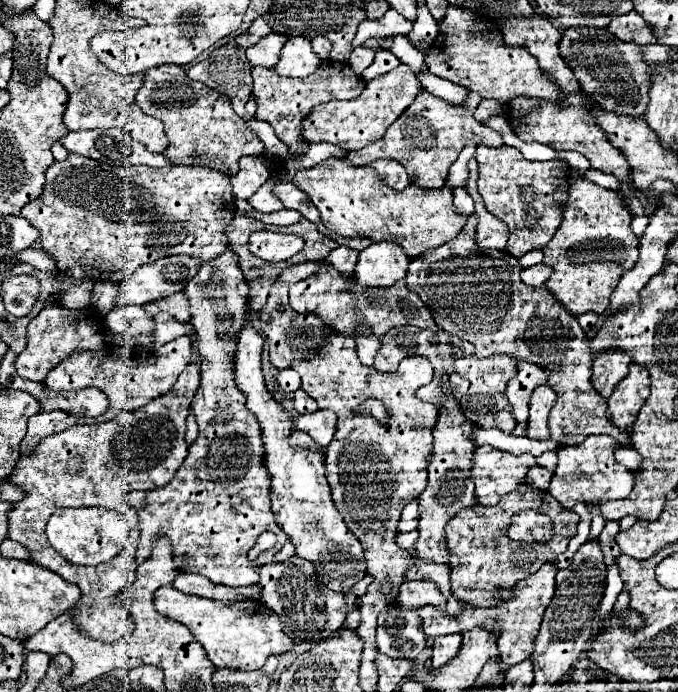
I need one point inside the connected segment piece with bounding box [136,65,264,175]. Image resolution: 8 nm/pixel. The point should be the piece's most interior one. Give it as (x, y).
(202, 129)

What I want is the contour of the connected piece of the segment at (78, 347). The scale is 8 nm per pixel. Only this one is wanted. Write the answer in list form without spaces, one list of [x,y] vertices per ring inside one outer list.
[[[46,305],[32,325],[28,325],[28,345],[16,359],[16,371],[20,377],[30,381],[44,381],[46,375],[70,357],[74,351],[100,351],[104,347],[104,319],[92,309],[72,311],[60,305]]]

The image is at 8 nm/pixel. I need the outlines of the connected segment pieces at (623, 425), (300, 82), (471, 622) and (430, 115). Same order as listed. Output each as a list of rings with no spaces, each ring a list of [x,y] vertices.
[[[630,365],[630,373],[614,389],[608,399],[608,415],[620,429],[630,429],[636,421],[638,407],[646,403],[650,395],[650,373],[646,367]]]
[[[324,61],[322,67],[318,67],[318,73],[308,75],[306,79],[280,77],[276,71],[272,71],[268,67],[254,67],[252,77],[254,77],[252,95],[258,99],[256,119],[272,125],[278,139],[288,145],[290,161],[294,161],[296,157],[300,157],[308,151],[308,141],[302,139],[300,123],[316,105],[332,101],[332,99],[356,99],[366,87],[362,77],[354,75],[354,71],[350,71],[350,67],[346,63],[338,63],[338,61],[332,61],[332,63]]]
[[[546,563],[534,575],[530,575],[528,579],[524,579],[516,585],[512,599],[498,603],[494,607],[488,607],[488,609],[468,605],[468,609],[462,611],[462,615],[456,619],[450,619],[448,615],[440,615],[440,611],[436,611],[434,607],[422,607],[422,609],[418,609],[418,615],[422,617],[424,633],[438,637],[438,635],[450,635],[450,633],[464,633],[464,631],[474,629],[474,627],[500,629],[500,639],[498,639],[500,659],[506,665],[518,665],[518,663],[530,659],[530,655],[534,653],[534,639],[538,635],[542,615],[544,615],[544,611],[550,605],[550,599],[554,595],[554,585],[556,585],[554,577],[556,577],[554,565]]]
[[[420,91],[416,101],[388,127],[386,135],[380,141],[370,143],[360,151],[350,151],[346,157],[352,165],[358,165],[358,167],[370,165],[376,159],[396,159],[398,163],[402,163],[402,167],[406,169],[414,185],[424,189],[440,189],[446,183],[450,165],[458,159],[468,139],[484,143],[488,147],[502,145],[500,133],[496,133],[486,125],[480,125],[472,117],[474,105],[478,105],[480,99],[482,97],[478,93],[470,91],[466,97],[466,103],[452,105],[450,101],[444,101],[428,91]]]

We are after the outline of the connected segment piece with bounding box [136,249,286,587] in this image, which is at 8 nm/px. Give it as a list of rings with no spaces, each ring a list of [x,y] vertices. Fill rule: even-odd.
[[[228,249],[220,257],[202,263],[184,293],[190,301],[190,325],[198,337],[202,363],[202,381],[190,405],[200,433],[188,449],[186,463],[182,463],[176,477],[166,487],[150,491],[146,507],[138,509],[140,545],[136,549],[136,561],[146,561],[154,539],[164,535],[170,539],[172,559],[180,571],[200,573],[228,587],[256,585],[258,565],[274,559],[286,543],[286,535],[274,523],[270,511],[270,477],[262,461],[260,425],[244,405],[246,395],[234,383],[232,361],[238,331],[252,321],[252,311],[246,303],[248,285],[238,267],[238,255]],[[264,531],[276,533],[276,547],[264,551],[260,555],[262,559],[248,563],[248,551]]]

